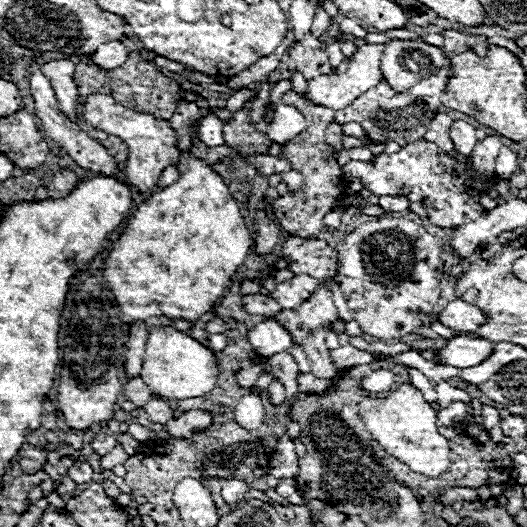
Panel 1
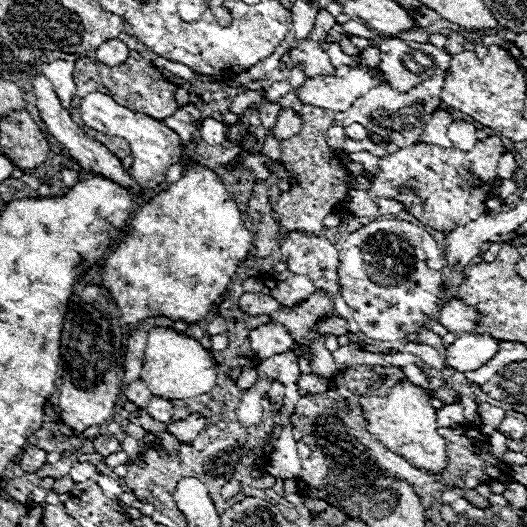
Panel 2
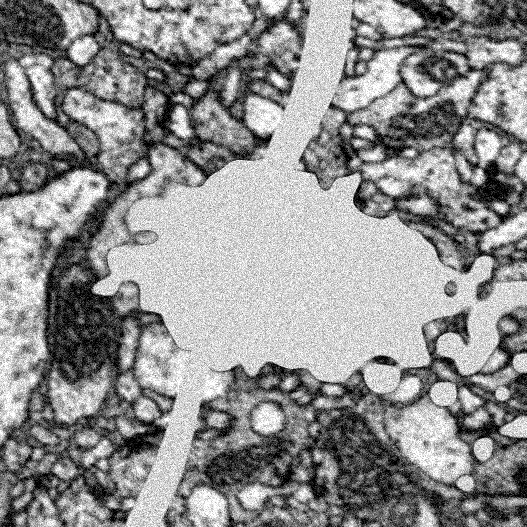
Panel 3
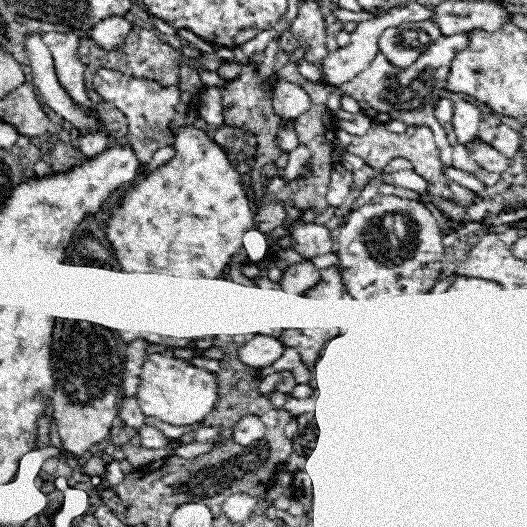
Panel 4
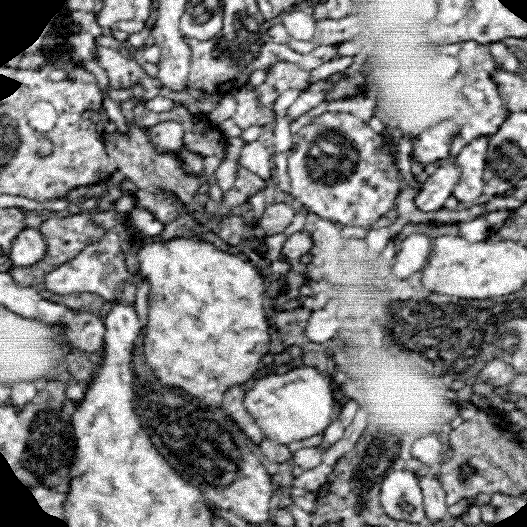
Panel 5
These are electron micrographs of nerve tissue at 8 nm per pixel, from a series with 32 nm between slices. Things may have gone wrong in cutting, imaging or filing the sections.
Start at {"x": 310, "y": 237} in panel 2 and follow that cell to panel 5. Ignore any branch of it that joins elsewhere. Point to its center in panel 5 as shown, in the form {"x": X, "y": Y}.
{"x": 277, "y": 217}

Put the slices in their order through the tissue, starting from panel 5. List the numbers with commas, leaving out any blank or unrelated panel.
5, 4, 3, 1, 2

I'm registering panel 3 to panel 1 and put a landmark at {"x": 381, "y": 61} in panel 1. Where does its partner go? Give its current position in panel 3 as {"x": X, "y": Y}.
{"x": 403, "y": 68}

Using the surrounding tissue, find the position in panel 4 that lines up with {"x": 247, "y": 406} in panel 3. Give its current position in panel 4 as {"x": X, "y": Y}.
{"x": 229, "y": 420}

